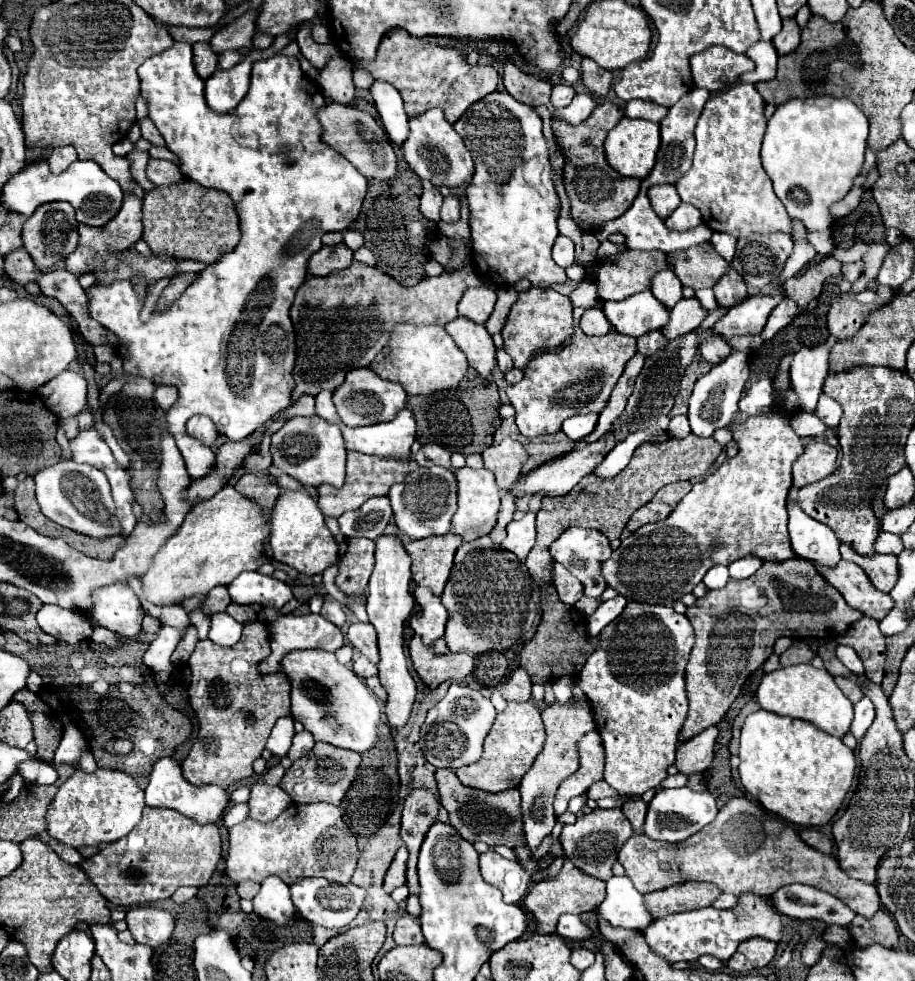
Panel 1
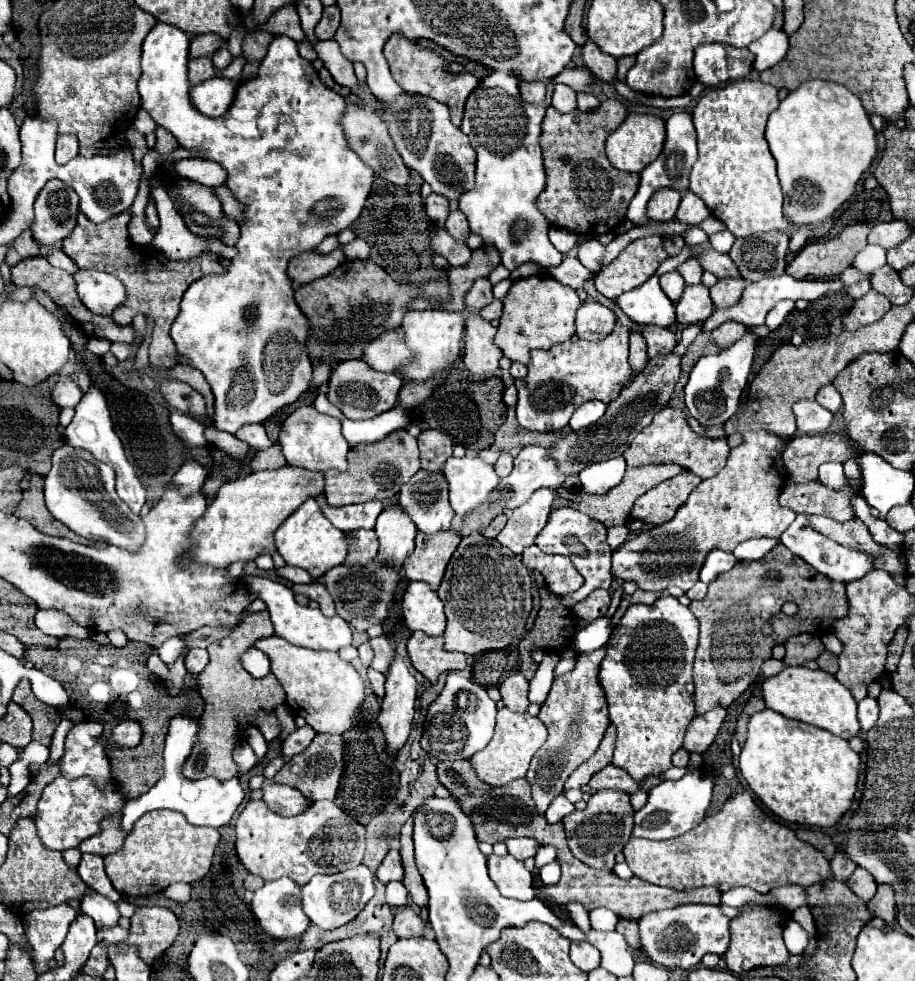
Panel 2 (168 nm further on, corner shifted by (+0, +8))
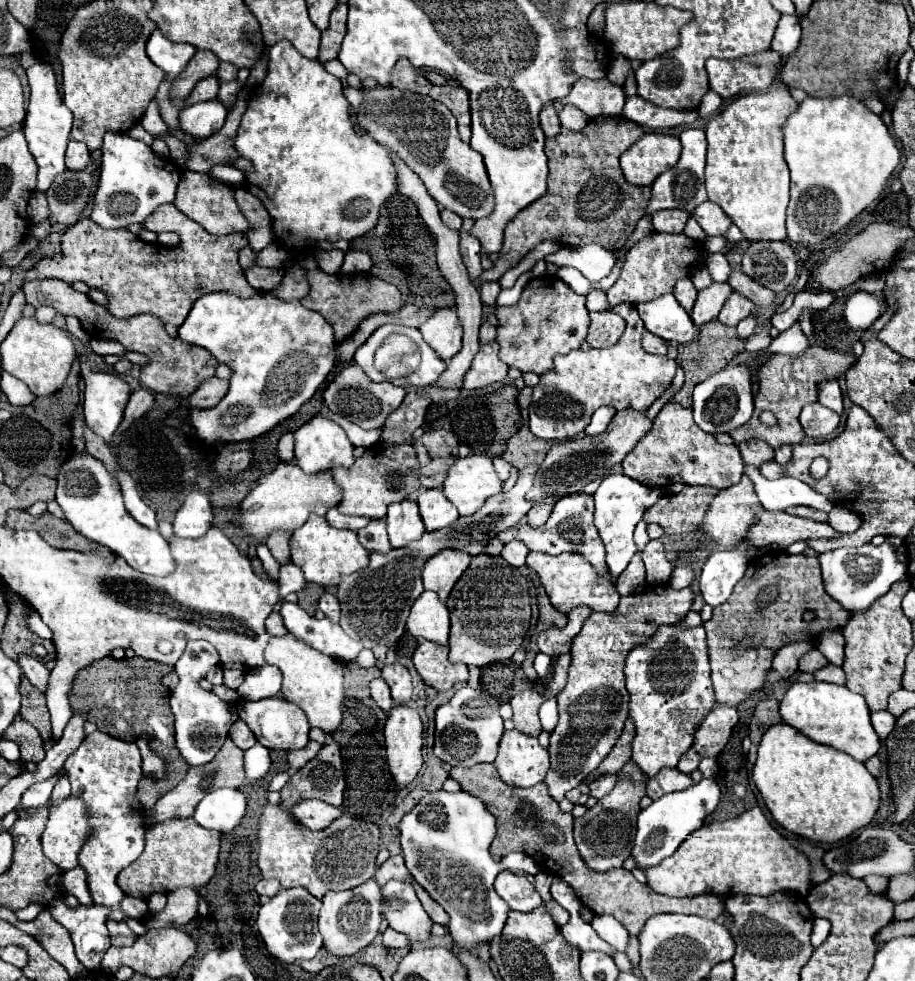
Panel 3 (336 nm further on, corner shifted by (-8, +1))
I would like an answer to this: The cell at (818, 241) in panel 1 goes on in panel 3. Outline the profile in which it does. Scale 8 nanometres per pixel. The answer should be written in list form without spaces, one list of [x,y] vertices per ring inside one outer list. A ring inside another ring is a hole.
[[[780,84],[774,90],[764,94],[746,94],[732,100],[718,116],[710,118],[706,128],[708,138],[708,162],[706,162],[706,190],[708,200],[716,202],[730,220],[744,232],[744,236],[752,242],[756,240],[786,240],[786,206],[788,206],[788,188],[790,174],[788,164],[784,160],[784,134],[782,126],[786,118],[798,108],[788,88]]]

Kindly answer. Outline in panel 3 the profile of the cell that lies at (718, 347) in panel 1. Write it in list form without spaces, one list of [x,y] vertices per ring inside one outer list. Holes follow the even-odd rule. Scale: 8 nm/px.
[[[752,314],[750,318],[744,318],[744,320],[736,326],[738,336],[740,336],[740,338],[748,338],[750,334],[754,334],[756,326],[758,326],[758,320],[756,320],[756,316],[754,316],[754,314]]]

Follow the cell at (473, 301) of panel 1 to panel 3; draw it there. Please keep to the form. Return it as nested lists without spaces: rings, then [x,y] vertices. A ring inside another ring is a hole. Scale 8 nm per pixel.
[[[486,282],[486,284],[480,286],[480,298],[482,298],[484,304],[494,306],[498,294],[500,294],[500,284],[498,282]]]

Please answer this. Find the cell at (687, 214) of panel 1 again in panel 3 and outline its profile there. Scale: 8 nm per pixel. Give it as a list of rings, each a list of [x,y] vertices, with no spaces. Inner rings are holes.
[[[702,202],[694,210],[692,218],[702,226],[706,236],[724,236],[732,224],[728,214],[714,202]]]

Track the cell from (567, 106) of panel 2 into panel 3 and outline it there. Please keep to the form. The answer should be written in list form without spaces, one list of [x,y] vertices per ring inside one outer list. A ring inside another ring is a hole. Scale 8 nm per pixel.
[[[566,104],[562,110],[560,110],[560,124],[564,126],[564,128],[568,128],[568,130],[574,130],[574,132],[580,132],[588,122],[590,122],[590,118],[580,110],[580,108],[576,108],[576,106],[570,106],[570,104]]]

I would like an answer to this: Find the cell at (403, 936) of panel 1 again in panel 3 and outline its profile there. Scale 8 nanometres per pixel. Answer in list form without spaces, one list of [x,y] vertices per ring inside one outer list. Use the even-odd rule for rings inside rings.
[[[386,928],[382,932],[382,944],[388,948],[388,950],[400,950],[404,946],[408,946],[408,938],[402,936],[400,932],[392,930],[392,928]]]

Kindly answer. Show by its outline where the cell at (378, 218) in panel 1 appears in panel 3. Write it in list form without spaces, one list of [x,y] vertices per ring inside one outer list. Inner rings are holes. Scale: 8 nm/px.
[[[394,194],[390,200],[386,200],[376,228],[372,228],[362,238],[352,240],[350,248],[370,252],[370,258],[374,260],[370,272],[380,280],[386,280],[398,286],[398,290],[402,292],[404,304],[414,304],[418,308],[454,306],[454,298],[456,298],[454,290],[442,278],[436,264],[434,236],[418,216],[418,208],[410,198],[402,194]]]

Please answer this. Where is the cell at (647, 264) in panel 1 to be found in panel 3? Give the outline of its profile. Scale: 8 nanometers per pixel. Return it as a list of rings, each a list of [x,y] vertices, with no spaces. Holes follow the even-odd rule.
[[[652,232],[644,236],[640,242],[636,242],[628,250],[628,258],[622,266],[622,274],[616,280],[616,284],[608,290],[608,302],[612,306],[622,304],[622,302],[640,304],[640,302],[650,302],[662,294],[672,292],[680,278],[690,276],[694,264],[698,262],[698,254],[700,254],[698,242],[688,238],[686,234]]]

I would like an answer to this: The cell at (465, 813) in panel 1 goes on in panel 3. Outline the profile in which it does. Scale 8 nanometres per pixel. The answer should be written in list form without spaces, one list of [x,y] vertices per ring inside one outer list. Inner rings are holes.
[[[476,764],[470,768],[454,766],[450,770],[450,778],[458,780],[464,792],[474,794],[480,798],[486,808],[496,816],[498,834],[490,846],[492,856],[506,856],[510,852],[522,852],[536,860],[536,864],[550,876],[562,878],[570,884],[570,888],[576,892],[580,902],[592,910],[594,914],[610,914],[614,916],[622,926],[626,926],[630,936],[638,936],[640,928],[646,924],[646,920],[654,914],[662,912],[676,912],[676,914],[698,914],[702,918],[714,920],[722,914],[724,904],[714,894],[694,896],[694,898],[670,898],[654,892],[652,888],[640,884],[632,872],[624,868],[614,868],[608,872],[594,872],[586,866],[582,860],[574,836],[572,836],[572,814],[564,814],[558,808],[558,802],[548,794],[548,786],[544,782],[532,786],[532,788],[514,788],[500,780],[498,770],[494,770],[492,764]]]

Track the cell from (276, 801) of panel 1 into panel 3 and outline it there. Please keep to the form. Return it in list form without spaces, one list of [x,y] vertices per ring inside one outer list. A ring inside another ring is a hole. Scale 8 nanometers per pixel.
[[[302,800],[292,808],[292,814],[302,826],[310,830],[322,830],[342,816],[342,810],[320,800]]]

